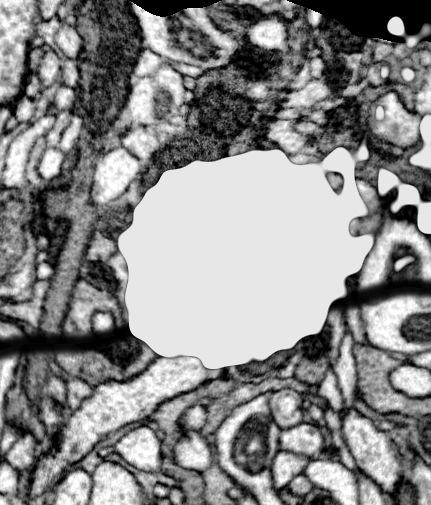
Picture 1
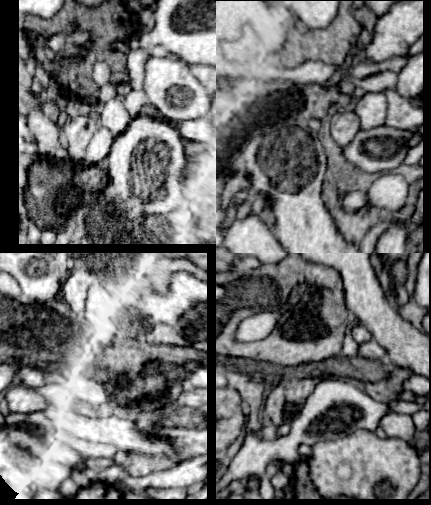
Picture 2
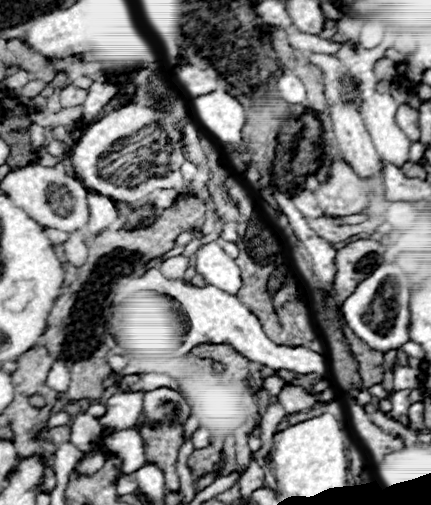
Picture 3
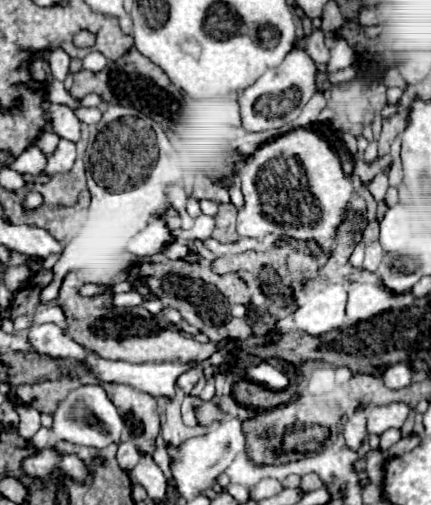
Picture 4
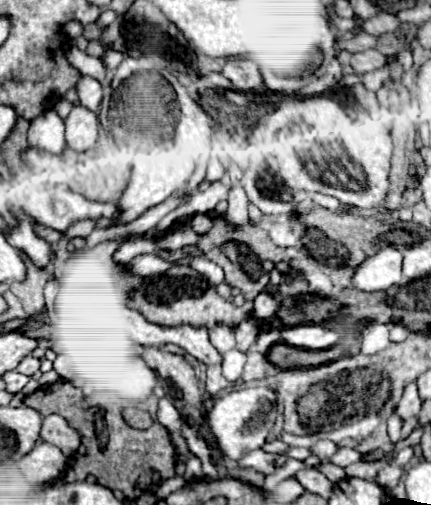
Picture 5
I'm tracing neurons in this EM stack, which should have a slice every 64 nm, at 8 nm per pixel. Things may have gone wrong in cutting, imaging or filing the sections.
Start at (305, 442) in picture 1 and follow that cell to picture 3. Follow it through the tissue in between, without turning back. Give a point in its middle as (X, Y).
(124, 409)

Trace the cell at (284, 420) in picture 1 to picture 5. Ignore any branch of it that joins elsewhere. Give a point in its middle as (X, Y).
(82, 127)

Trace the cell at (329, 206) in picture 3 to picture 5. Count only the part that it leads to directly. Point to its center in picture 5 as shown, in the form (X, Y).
(245, 333)

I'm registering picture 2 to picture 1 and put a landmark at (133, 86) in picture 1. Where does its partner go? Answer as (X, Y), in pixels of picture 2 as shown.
(33, 300)

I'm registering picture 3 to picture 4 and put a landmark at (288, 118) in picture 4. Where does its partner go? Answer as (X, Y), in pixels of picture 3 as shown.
(65, 178)

